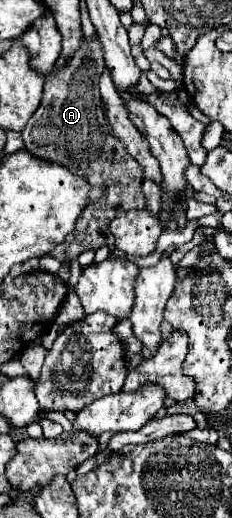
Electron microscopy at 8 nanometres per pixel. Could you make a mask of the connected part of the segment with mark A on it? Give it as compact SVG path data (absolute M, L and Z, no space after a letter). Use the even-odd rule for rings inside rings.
M98 33L92 39L82 37L80 47L70 57L70 65L76 71L66 71L64 65L62 69L46 77L40 109L32 115L32 119L26 123L26 129L22 131L26 149L32 155L64 163L66 167L72 167L72 171L76 171L78 175L88 175L88 181L92 183L92 195L88 197L90 205L78 221L78 229L72 235L72 243L64 243L52 251L52 255L62 261L68 261L86 249L98 249L108 243L106 237L112 237L108 233L108 213L118 215L144 207L144 197L140 191L140 183L144 181L142 167L136 163L134 157L128 155L126 147L110 135L110 127L104 115L98 79L106 71L106 63ZM82 227L86 227L86 239L80 239Z

